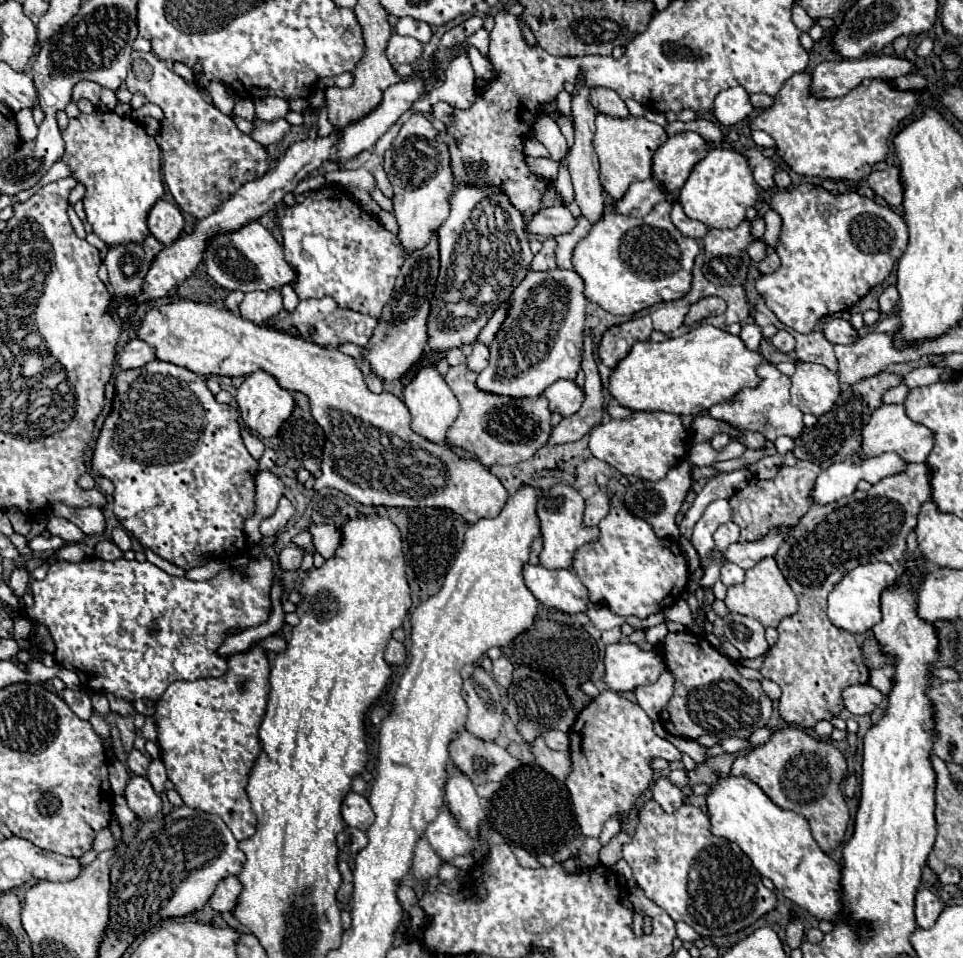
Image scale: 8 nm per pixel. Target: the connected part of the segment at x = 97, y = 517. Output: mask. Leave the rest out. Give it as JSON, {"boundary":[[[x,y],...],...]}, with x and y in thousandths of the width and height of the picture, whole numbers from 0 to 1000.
{"boundary":[[[58,525],[52,529],[52,535],[66,540],[81,548],[89,558],[106,558],[110,552],[110,544],[106,538],[106,531],[102,529],[89,529],[89,531],[73,531],[64,525]]]}

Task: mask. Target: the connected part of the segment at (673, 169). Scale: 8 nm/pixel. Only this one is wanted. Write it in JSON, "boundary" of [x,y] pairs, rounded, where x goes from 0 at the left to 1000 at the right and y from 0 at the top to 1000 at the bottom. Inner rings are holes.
{"boundary":[[[719,137],[698,141],[679,162],[677,185],[685,187],[692,197],[700,199],[710,193],[719,174],[737,160],[735,147]]]}

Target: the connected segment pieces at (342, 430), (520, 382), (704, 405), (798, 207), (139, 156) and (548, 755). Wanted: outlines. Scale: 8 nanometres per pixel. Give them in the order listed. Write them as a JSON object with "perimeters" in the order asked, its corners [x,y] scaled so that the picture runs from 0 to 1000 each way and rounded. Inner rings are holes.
{"perimeters":[[[[185,314],[156,323],[141,348],[147,356],[160,362],[166,377],[193,383],[206,391],[249,394],[272,385],[285,391],[295,406],[320,412],[324,435],[339,452],[334,494],[328,500],[326,510],[347,508],[376,527],[461,529],[480,538],[486,546],[494,546],[501,540],[515,540],[528,521],[528,513],[519,500],[496,479],[482,479],[465,465],[442,460],[442,456],[430,452],[426,448],[426,429],[422,427],[422,421],[409,410],[386,410],[378,400],[372,379],[347,362],[332,362],[324,356],[314,356],[299,348],[264,339],[262,335],[255,335],[253,331],[220,316],[201,314]]],[[[577,279],[573,283],[550,283],[528,312],[525,333],[511,356],[509,379],[496,391],[496,404],[501,408],[509,408],[517,412],[559,414],[577,396],[596,396],[604,375],[609,318],[611,312],[606,310],[606,293],[596,281]]],[[[725,339],[708,352],[687,358],[660,358],[650,375],[646,375],[636,394],[636,414],[656,429],[692,429],[700,433],[729,433],[739,423],[758,419],[773,404],[791,398],[785,385],[793,379],[787,364],[777,364],[766,350],[741,339]]],[[[833,191],[825,197],[804,201],[800,216],[814,231],[810,254],[806,258],[812,277],[808,283],[791,287],[785,293],[785,302],[793,310],[798,323],[802,323],[816,341],[829,348],[841,348],[847,335],[852,335],[854,331],[879,325],[889,318],[906,300],[910,300],[924,287],[928,275],[935,270],[943,256],[943,239],[939,229],[924,216],[891,201],[864,204],[852,193]]],[[[98,116],[73,124],[69,137],[66,170],[75,176],[75,185],[89,193],[87,220],[98,243],[112,256],[143,254],[156,245],[152,227],[160,212],[170,204],[166,153],[150,133],[137,124],[129,124],[116,116]]],[[[559,769],[559,771],[557,771],[555,776],[550,776],[550,778],[552,778],[555,788],[557,788],[557,792],[559,792],[559,799],[561,799],[563,803],[567,803],[571,809],[575,809],[575,811],[582,813],[582,815],[586,815],[586,813],[590,811],[592,799],[594,799],[590,784],[588,784],[588,786],[582,786],[582,784],[569,782],[563,769]]]]}

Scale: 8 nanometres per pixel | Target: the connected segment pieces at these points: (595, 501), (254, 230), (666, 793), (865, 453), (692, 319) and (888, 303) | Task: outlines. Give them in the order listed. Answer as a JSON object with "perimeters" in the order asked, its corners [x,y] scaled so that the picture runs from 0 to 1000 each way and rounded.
{"perimeters":[[[[619,513],[606,525],[609,525],[606,548],[611,548],[611,550],[621,548],[631,538],[631,533],[633,533],[633,519],[629,517],[629,513]]],[[[260,231],[247,241],[239,243],[226,243],[220,245],[214,252],[214,262],[212,262],[212,275],[214,275],[214,285],[231,300],[243,304],[264,304],[264,302],[291,302],[297,295],[307,293],[307,285],[303,279],[295,272],[295,262],[285,249],[285,245],[272,237],[268,231]]],[[[691,810],[679,816],[677,830],[678,834],[687,840],[687,844],[692,849],[700,849],[708,840],[708,836],[710,836],[708,826],[699,819]]],[[[937,421],[916,423],[906,431],[906,437],[895,450],[895,469],[891,477],[910,477],[916,475],[918,471],[928,471],[943,483],[955,483],[962,481],[968,467],[970,467],[970,450],[962,448],[962,444],[953,444],[953,439],[947,439],[941,433],[941,425]]],[[[731,310],[731,312],[727,312],[725,316],[717,318],[717,325],[714,325],[710,337],[712,337],[714,341],[719,341],[719,339],[723,339],[725,335],[729,335],[729,333],[733,333],[733,331],[750,329],[752,325],[754,325],[752,312],[748,312],[748,310]]],[[[922,300],[922,302],[918,302],[918,306],[914,308],[914,327],[926,327],[928,325],[928,320],[930,320],[930,316],[933,316],[933,304],[930,304],[930,300]]]]}

